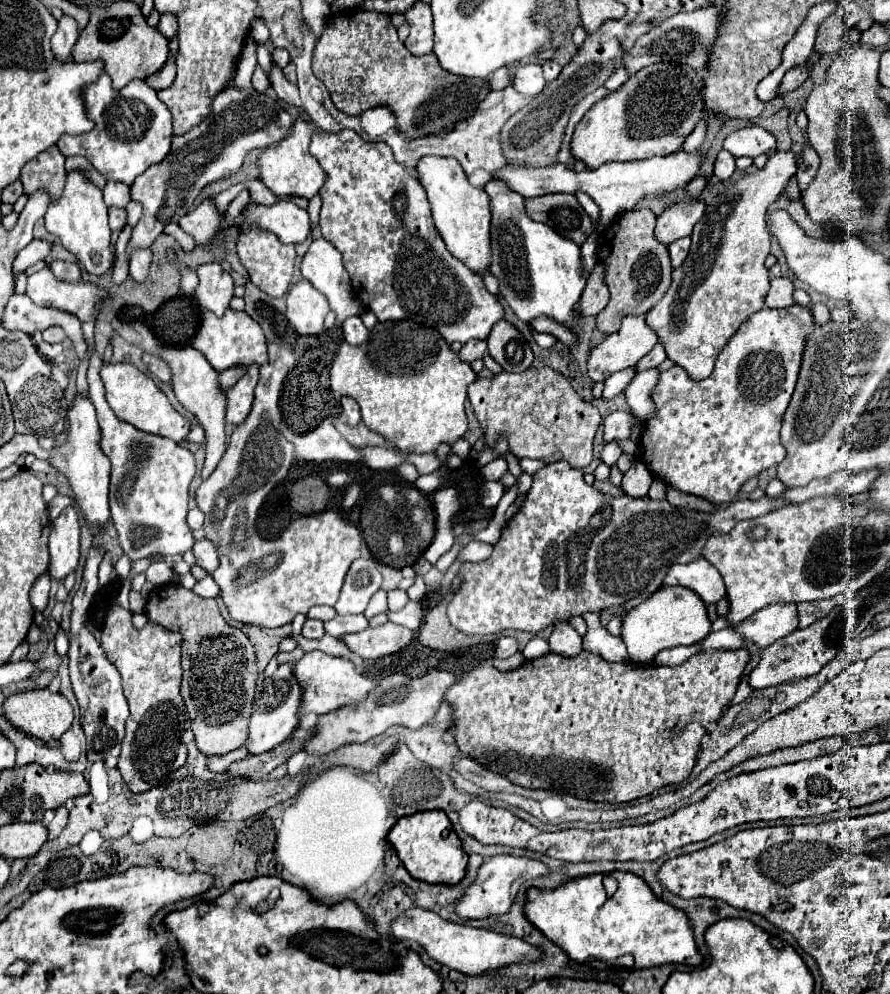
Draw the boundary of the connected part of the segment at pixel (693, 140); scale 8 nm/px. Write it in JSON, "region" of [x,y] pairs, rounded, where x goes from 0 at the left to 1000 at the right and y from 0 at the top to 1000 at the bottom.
{"region":[[[794,117],[781,127],[779,135],[772,137],[772,141],[767,143],[765,151],[767,151],[767,153],[781,153],[781,151],[790,145],[790,141],[792,141],[792,131],[794,131]]]}

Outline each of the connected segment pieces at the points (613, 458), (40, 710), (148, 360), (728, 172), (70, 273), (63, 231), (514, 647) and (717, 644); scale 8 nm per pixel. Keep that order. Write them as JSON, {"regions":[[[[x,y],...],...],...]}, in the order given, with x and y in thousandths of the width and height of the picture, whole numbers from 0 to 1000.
{"regions":[[[[682,445],[675,455],[675,465],[680,465],[682,469],[689,469],[689,467],[693,467],[696,459],[698,459],[698,451],[691,445]]],[[[55,692],[33,694],[33,696],[21,696],[21,698],[10,700],[3,708],[3,716],[15,732],[37,742],[44,742],[48,746],[66,744],[80,732],[80,726],[82,726],[82,712],[75,706],[75,702],[71,698],[57,698]]],[[[163,356],[163,358],[161,358],[161,362],[163,362],[163,366],[167,368],[167,374],[170,374],[172,378],[176,378],[176,380],[179,380],[181,384],[185,384],[185,386],[192,386],[194,376],[192,376],[190,366],[188,366],[188,364],[183,364],[183,360],[172,358],[172,356]]],[[[810,151],[803,161],[803,177],[810,181],[817,181],[826,173],[826,157],[821,157],[817,151]]],[[[64,262],[55,268],[60,272],[60,276],[66,280],[66,282],[73,282],[73,284],[87,284],[91,280],[91,268],[89,266],[82,266],[82,264],[71,264],[71,262]]],[[[84,171],[75,175],[75,185],[71,191],[71,197],[60,203],[51,215],[51,227],[57,235],[62,235],[69,245],[84,256],[89,266],[107,278],[118,276],[127,264],[129,258],[125,254],[125,229],[120,225],[120,207],[116,203],[113,191],[96,181],[96,175]]],[[[561,640],[554,662],[572,662],[572,660],[576,660],[581,656],[583,656],[583,648],[581,648],[579,642],[574,642],[574,640]]],[[[822,631],[799,636],[788,645],[789,655],[796,653],[828,654],[833,650],[835,650],[835,642]]]]}

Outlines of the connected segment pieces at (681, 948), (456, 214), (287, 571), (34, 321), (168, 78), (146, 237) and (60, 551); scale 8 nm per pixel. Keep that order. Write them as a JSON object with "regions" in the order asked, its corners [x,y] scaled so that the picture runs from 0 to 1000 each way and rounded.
{"regions":[[[[689,877],[687,881],[696,885],[696,893],[687,901],[678,891],[680,879],[642,885],[624,895],[597,893],[590,920],[619,948],[637,956],[639,964],[664,974],[682,974],[687,966],[702,960],[713,962],[713,974],[743,970],[783,972],[790,968],[776,928],[767,915],[740,905],[727,887],[709,877]]],[[[478,157],[469,165],[469,173],[471,183],[478,189],[480,199],[484,203],[489,227],[498,237],[507,256],[513,258],[534,276],[538,278],[547,276],[552,266],[552,237],[549,237],[552,211],[547,193],[543,189],[534,189],[527,185],[520,169],[511,159]]],[[[302,346],[302,364],[296,366],[291,372],[284,410],[275,421],[275,425],[262,433],[255,455],[248,461],[248,467],[233,483],[228,483],[228,487],[219,497],[221,509],[230,515],[230,527],[228,527],[230,539],[242,547],[246,557],[246,569],[237,579],[248,592],[248,602],[255,610],[255,616],[264,626],[291,630],[291,632],[320,630],[329,626],[334,618],[345,618],[347,612],[356,608],[374,610],[381,602],[385,581],[394,565],[406,557],[406,545],[408,545],[406,535],[394,525],[388,523],[383,513],[365,513],[354,519],[337,519],[318,533],[316,539],[307,543],[293,541],[289,535],[289,517],[293,507],[298,505],[300,497],[309,491],[309,487],[322,479],[327,465],[331,461],[329,447],[316,437],[316,414],[311,408],[316,386],[329,368],[331,368],[331,358],[325,350],[316,346]]],[[[15,296],[10,300],[10,304],[3,312],[1,326],[6,332],[24,332],[30,336],[39,336],[39,334],[55,330],[57,326],[64,326],[71,332],[75,332],[75,338],[82,342],[82,348],[87,352],[89,362],[96,360],[98,346],[91,340],[93,334],[91,334],[91,324],[87,322],[87,318],[62,312],[62,310],[42,308],[28,296]]],[[[190,54],[190,60],[183,64],[183,70],[176,70],[174,74],[165,76],[165,85],[172,91],[183,91],[192,87],[194,80],[197,80],[197,54]]],[[[266,87],[251,89],[239,101],[239,115],[208,137],[194,139],[194,175],[190,177],[190,169],[183,171],[185,167],[181,165],[170,167],[147,186],[147,201],[161,199],[161,217],[149,229],[143,256],[147,256],[149,249],[167,249],[183,233],[185,225],[199,223],[215,211],[219,199],[233,185],[264,175],[280,151],[296,151],[316,143],[327,133],[327,127],[327,117],[311,107],[307,99],[291,93],[273,95]]],[[[73,511],[71,517],[60,525],[60,533],[55,539],[55,579],[71,586],[75,577],[84,575],[91,559],[89,549],[89,525],[84,511]]]]}

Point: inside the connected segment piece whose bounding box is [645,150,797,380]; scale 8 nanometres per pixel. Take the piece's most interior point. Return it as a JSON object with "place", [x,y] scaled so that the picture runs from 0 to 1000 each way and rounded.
{"place":[812,284]}

